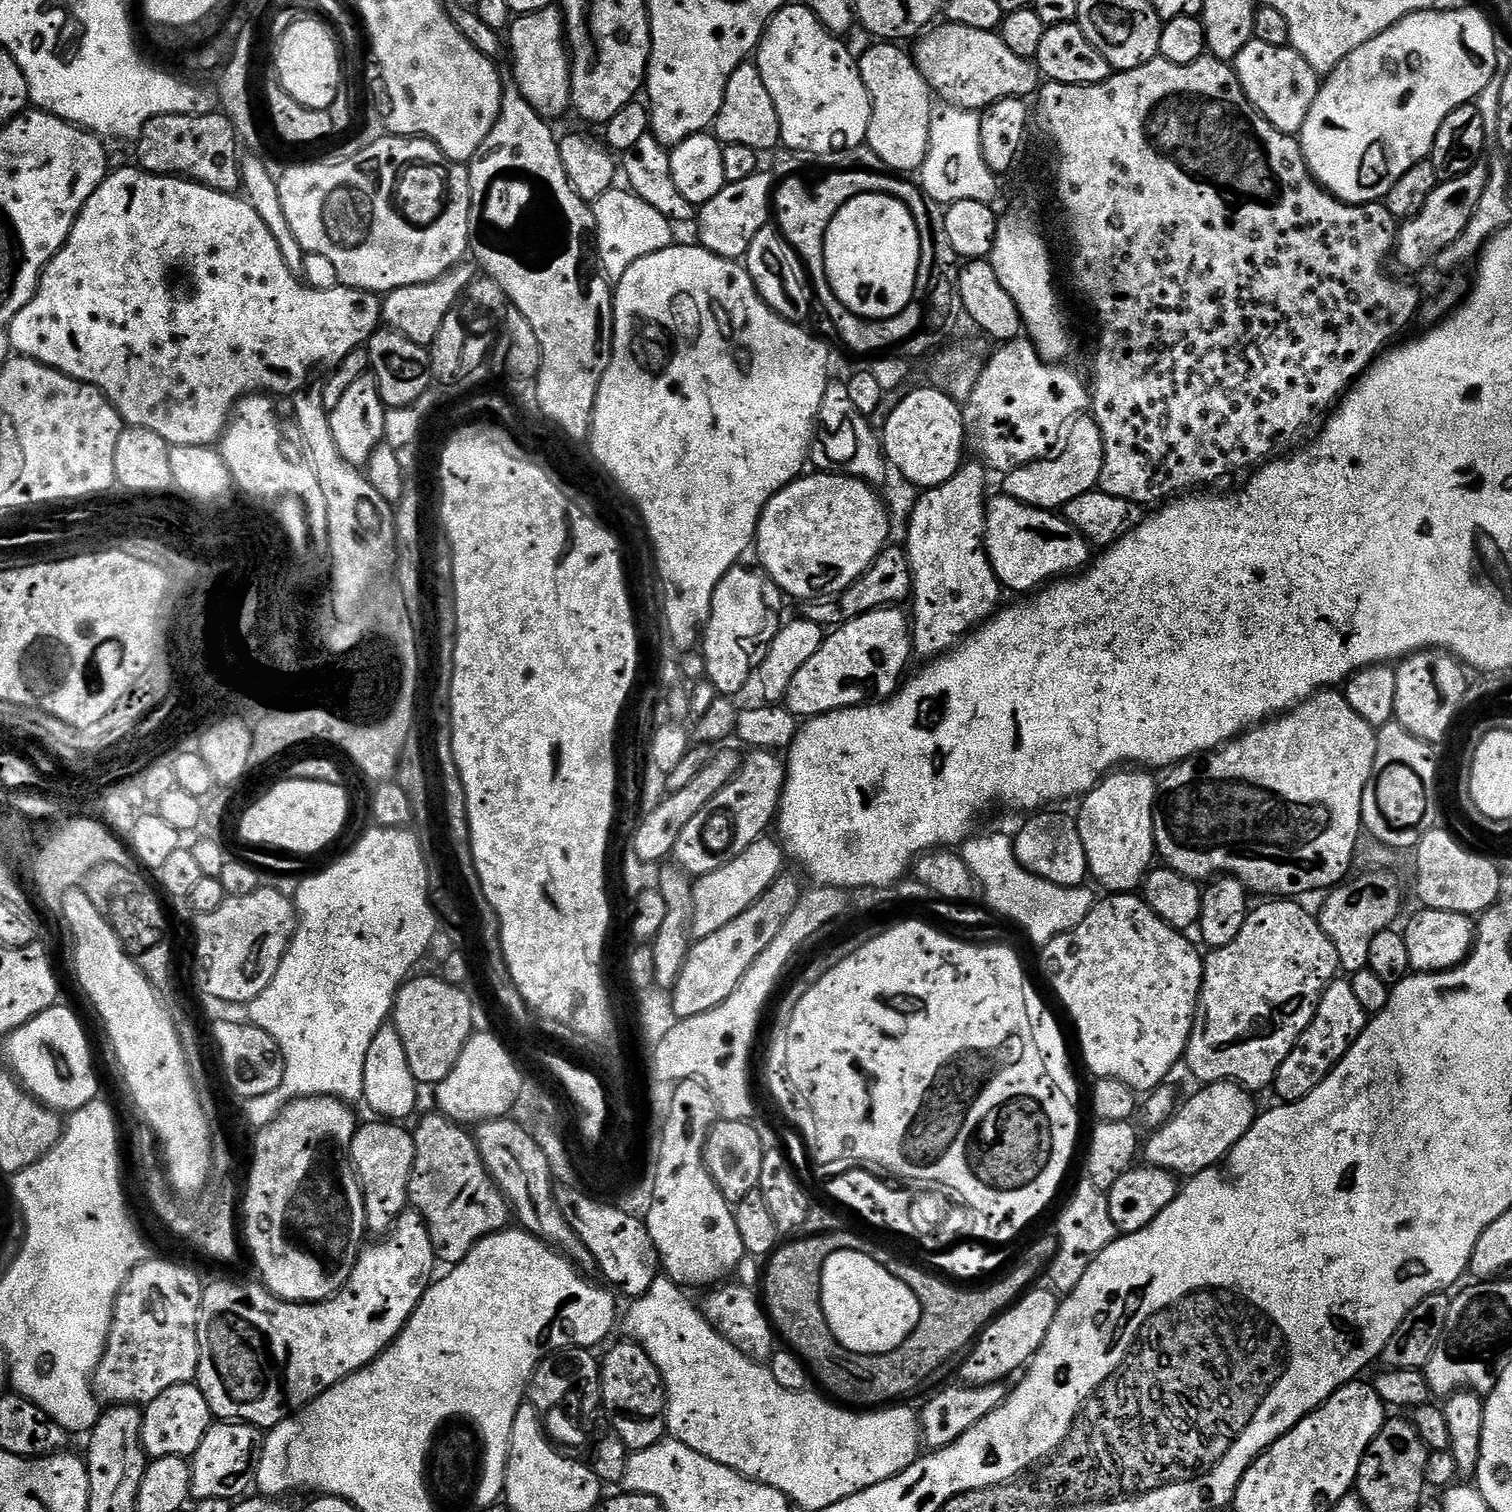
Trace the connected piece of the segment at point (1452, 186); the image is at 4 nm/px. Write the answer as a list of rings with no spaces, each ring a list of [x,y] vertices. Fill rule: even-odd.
[[[1481,162],[1466,170],[1466,174],[1437,183],[1434,194],[1426,198],[1426,206],[1422,206],[1419,214],[1399,225],[1394,260],[1406,271],[1416,272],[1427,264],[1431,265],[1436,255],[1450,246],[1450,242],[1454,242],[1454,238],[1458,238],[1462,230],[1466,230],[1466,222],[1474,218],[1474,210],[1478,210],[1478,202],[1482,202],[1482,194],[1486,191],[1488,169],[1489,165]]]

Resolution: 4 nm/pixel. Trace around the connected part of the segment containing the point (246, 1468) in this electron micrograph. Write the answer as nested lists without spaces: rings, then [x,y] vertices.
[[[213,1423],[212,1427],[206,1430],[198,1450],[190,1457],[191,1499],[198,1501],[206,1498],[226,1498],[233,1502],[239,1501],[249,1491],[247,1488],[253,1487],[263,1448],[264,1436],[261,1429],[255,1428],[253,1424]]]

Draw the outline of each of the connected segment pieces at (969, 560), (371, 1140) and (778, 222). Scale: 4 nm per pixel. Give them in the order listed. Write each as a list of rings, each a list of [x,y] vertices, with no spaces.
[[[961,463],[960,469],[937,488],[921,491],[911,516],[910,559],[912,562],[912,595],[910,605],[910,627],[912,629],[912,650],[918,657],[935,658],[951,652],[965,636],[976,631],[1001,607],[1000,579],[994,574],[990,558],[984,549],[984,509],[988,480],[984,477],[983,463]]]
[[[400,1122],[361,1123],[352,1139],[352,1164],[364,1192],[364,1223],[367,1231],[387,1234],[397,1218],[409,1207],[408,1187],[416,1157],[416,1138]]]
[[[852,170],[832,172],[829,176],[822,177],[816,185],[807,184],[802,177],[803,175],[800,174],[785,176],[775,185],[774,224],[780,229],[781,236],[787,240],[790,247],[799,254],[801,262],[808,269],[808,279],[812,285],[815,299],[818,301],[819,307],[820,304],[824,307],[829,322],[836,327],[836,332],[840,335],[840,344],[848,349],[852,345],[852,311],[846,306],[842,306],[842,302],[838,302],[838,298],[826,278],[826,266],[823,264],[824,239],[834,214],[838,214],[838,210],[842,206],[846,206],[846,202],[850,198],[870,192],[872,180],[866,178],[864,188],[860,184],[856,184],[856,188],[852,188]]]

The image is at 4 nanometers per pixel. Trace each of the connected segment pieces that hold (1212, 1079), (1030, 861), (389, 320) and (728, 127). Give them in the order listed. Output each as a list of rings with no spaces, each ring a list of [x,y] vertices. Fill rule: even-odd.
[[[1272,898],[1261,904],[1264,904],[1261,908],[1253,907],[1249,911],[1238,938],[1234,938],[1234,942],[1230,942],[1230,946],[1213,948],[1204,956],[1204,981],[1200,987],[1200,1001],[1196,1003],[1196,1017],[1192,1023],[1192,1033],[1188,1039],[1186,1053],[1186,1065],[1188,1064],[1189,1070],[1200,1079],[1201,1085],[1217,1084],[1219,1080],[1231,1080],[1249,1090],[1267,1089],[1275,1081],[1278,1066],[1282,1066],[1282,1062],[1286,1062],[1286,1054],[1290,1054],[1290,1050],[1294,1050],[1302,1030],[1306,1030],[1306,1026],[1310,1026],[1322,994],[1329,984],[1337,979],[1338,973],[1341,971],[1338,954],[1334,950],[1334,942],[1330,942],[1330,938],[1322,930],[1319,919],[1313,913],[1311,916],[1300,905],[1303,903],[1292,898]]]
[[[1040,810],[1029,815],[1032,817],[1021,826],[1020,833],[1015,833],[1012,849],[1018,862],[1030,874],[1054,882],[1054,886],[1079,888],[1090,876],[1082,834],[1078,834],[1078,826],[1071,815],[1052,811],[1056,810]]]
[[[461,262],[444,276],[439,276],[428,284],[402,286],[398,290],[389,292],[382,300],[383,323],[393,328],[395,332],[401,332],[403,336],[410,338],[410,342],[430,346],[438,330],[442,330],[442,322],[453,311],[454,305],[463,297],[473,279],[471,266],[468,262]]]
[[[742,63],[734,74],[730,74],[730,82],[726,82],[726,94],[722,98],[722,110],[716,115],[714,135],[723,145],[750,146],[761,154],[771,153],[780,144],[778,110],[774,110],[774,98],[770,98],[766,91],[766,82],[762,82],[762,74],[755,63]]]

